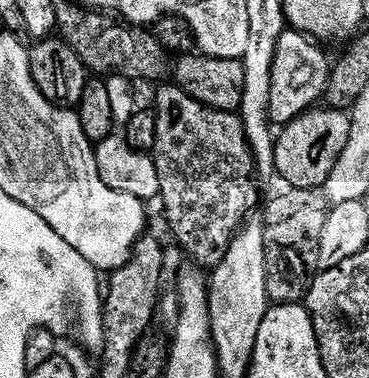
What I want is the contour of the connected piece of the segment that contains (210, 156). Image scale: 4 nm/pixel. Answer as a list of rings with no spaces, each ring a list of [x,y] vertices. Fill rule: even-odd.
[[[177,86],[169,87],[155,94],[152,105],[156,118],[156,142],[152,155],[156,174],[160,174],[160,205],[166,211],[166,220],[170,223],[175,242],[199,264],[199,269],[213,270],[217,264],[224,262],[224,254],[228,254],[234,236],[253,213],[250,212],[254,208],[250,143],[246,140],[241,115],[209,108],[184,94],[184,90]]]

